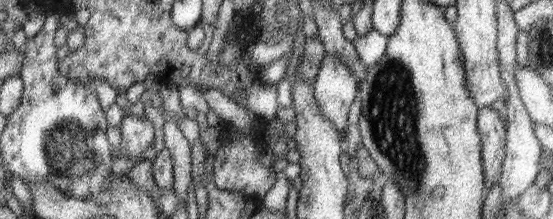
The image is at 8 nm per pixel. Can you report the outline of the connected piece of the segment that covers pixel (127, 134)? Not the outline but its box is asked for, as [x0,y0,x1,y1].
[118,115,155,160]

